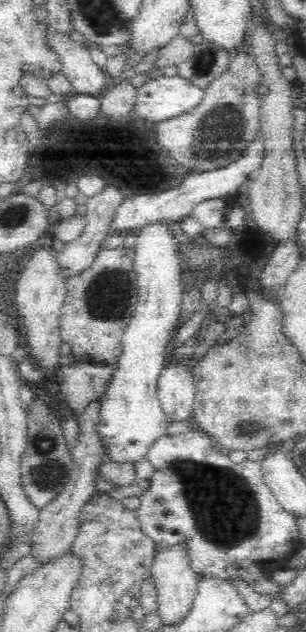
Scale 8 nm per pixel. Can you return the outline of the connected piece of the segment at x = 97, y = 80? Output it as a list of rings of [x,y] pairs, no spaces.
[[[46,24],[46,47],[58,54],[61,72],[68,78],[74,94],[102,96],[108,88],[109,77],[97,66],[89,48],[72,41],[68,34],[58,32]]]

